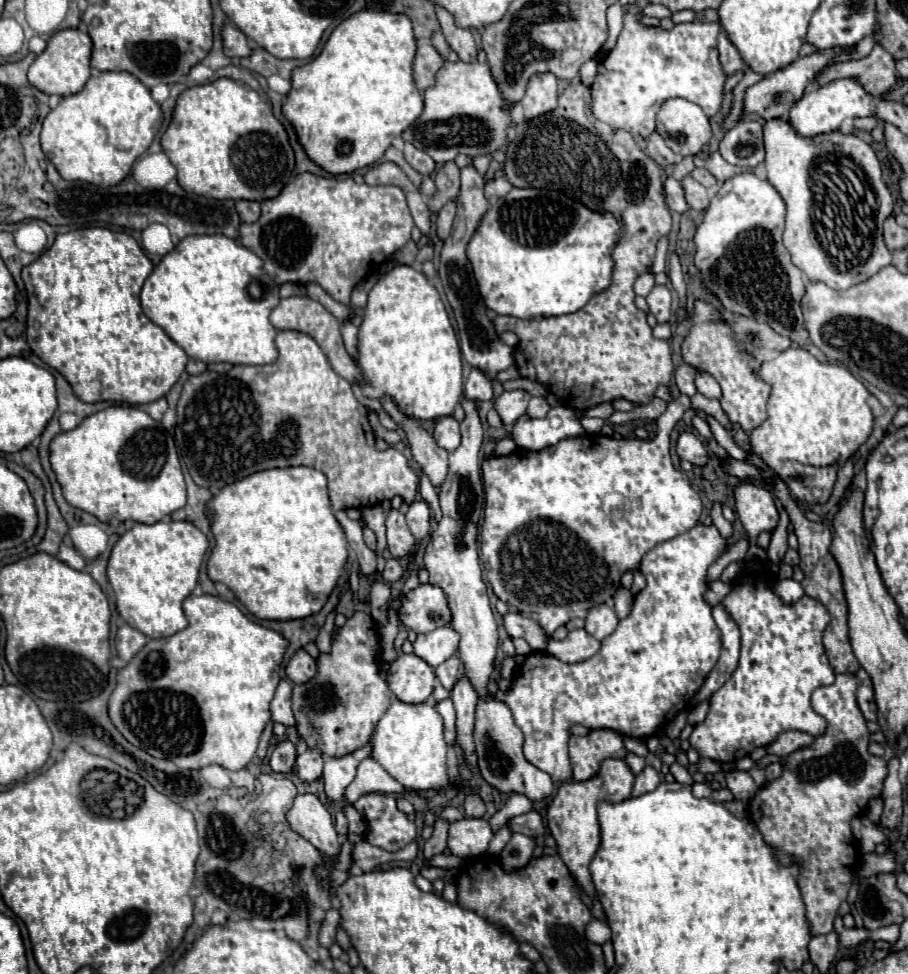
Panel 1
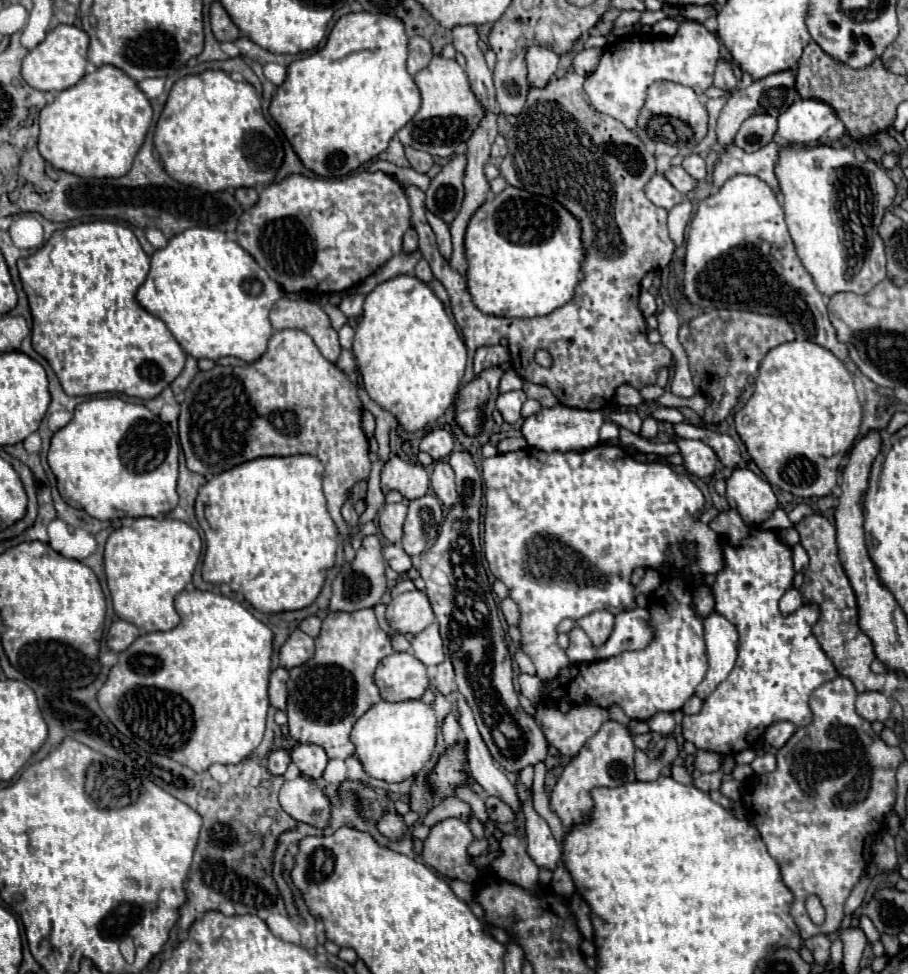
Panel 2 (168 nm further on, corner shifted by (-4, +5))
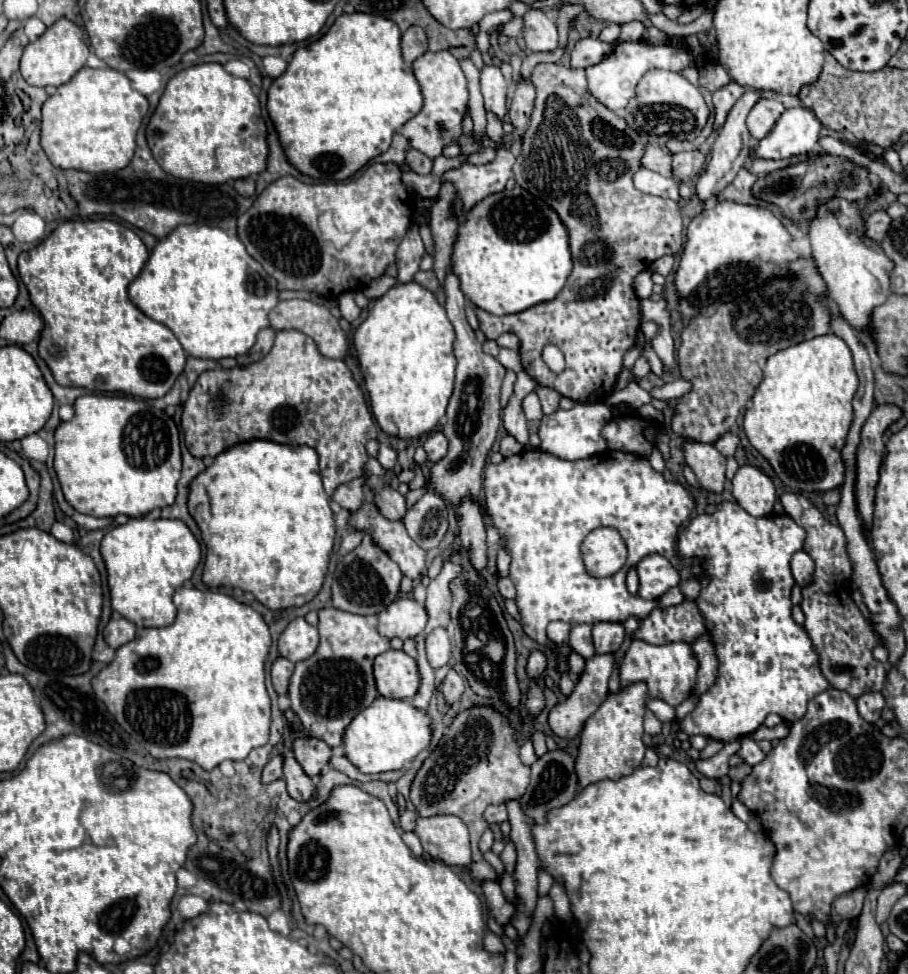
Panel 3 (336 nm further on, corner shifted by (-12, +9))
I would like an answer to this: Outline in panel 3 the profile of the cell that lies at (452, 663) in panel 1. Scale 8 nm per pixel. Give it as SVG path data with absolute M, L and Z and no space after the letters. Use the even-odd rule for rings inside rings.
M450 668L448 674L446 674L446 678L444 678L444 682L442 682L442 692L444 692L448 704L458 702L458 698L460 698L462 692L464 692L464 688L466 688L464 678L460 678L460 674L458 674L454 668Z

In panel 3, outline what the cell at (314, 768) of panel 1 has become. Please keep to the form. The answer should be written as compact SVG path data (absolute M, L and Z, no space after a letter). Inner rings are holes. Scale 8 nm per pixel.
M298 738L294 742L294 756L308 776L318 776L330 762L330 746L316 738Z

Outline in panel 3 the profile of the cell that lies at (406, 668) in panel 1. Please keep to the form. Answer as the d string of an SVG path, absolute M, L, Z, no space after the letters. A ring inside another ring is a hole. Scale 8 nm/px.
M388 650L374 660L374 678L384 698L414 698L420 688L418 662L404 650Z

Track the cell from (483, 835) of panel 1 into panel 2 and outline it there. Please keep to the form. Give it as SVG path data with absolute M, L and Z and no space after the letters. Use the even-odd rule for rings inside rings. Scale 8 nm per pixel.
M446 818L444 822L438 822L430 828L428 838L424 840L422 858L442 876L474 882L478 872L470 860L464 858L472 840L472 832L464 822L458 818Z

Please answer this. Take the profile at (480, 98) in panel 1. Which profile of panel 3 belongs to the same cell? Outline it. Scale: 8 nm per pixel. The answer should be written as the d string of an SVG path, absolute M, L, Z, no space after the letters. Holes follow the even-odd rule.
M446 50L426 52L412 64L412 68L414 68L414 76L422 88L422 94L424 94L424 106L418 112L418 116L414 116L412 120L408 120L402 126L400 134L404 138L408 138L412 148L424 152L428 158L438 158L442 154L442 148L458 142L458 138L462 136L460 122L470 112L468 82L466 82L464 72L460 70L458 60L452 54L448 54Z

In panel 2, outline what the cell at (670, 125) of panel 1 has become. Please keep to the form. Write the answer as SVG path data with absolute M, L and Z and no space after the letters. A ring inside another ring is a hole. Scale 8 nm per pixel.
M654 82L648 88L646 94L646 104L644 110L640 110L640 118L636 122L634 134L646 142L666 142L674 144L676 148L694 148L704 136L706 136L706 124L708 124L708 114L704 108L704 102L698 98L698 94L682 84L676 82Z

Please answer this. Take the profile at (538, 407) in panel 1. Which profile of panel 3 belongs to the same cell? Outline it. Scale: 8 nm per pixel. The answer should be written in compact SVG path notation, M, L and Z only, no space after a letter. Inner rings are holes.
M532 392L528 394L528 398L524 398L524 414L528 420L540 420L544 414L542 414L542 406L540 406L540 400L538 400L538 394Z

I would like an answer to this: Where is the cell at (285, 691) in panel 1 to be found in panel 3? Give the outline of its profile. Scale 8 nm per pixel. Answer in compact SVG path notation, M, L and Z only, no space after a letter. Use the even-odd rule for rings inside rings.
M278 658L278 660L272 664L270 676L272 676L274 690L276 690L278 694L288 694L288 682L290 682L292 672L294 672L294 664L288 662L286 658Z

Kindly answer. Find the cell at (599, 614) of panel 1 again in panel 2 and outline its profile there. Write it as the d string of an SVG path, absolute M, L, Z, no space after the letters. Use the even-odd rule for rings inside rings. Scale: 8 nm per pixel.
M598 610L598 612L592 612L592 614L584 616L582 620L578 620L578 626L588 634L592 644L598 648L612 634L614 616L610 612L606 612L606 610Z

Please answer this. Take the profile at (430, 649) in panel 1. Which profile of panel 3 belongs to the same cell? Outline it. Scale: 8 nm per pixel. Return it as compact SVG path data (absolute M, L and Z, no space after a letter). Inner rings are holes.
M434 628L426 636L426 658L434 670L442 668L450 660L450 636L446 628Z

